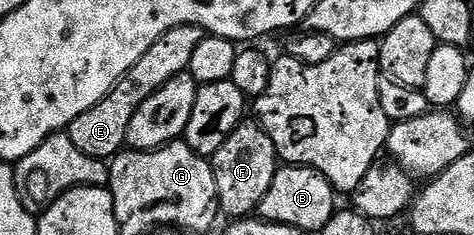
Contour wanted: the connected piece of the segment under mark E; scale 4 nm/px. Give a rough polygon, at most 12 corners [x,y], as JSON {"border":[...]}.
{"border":[[178,27],[65,128],[110,161],[127,147],[137,109],[184,74],[199,27]]}

